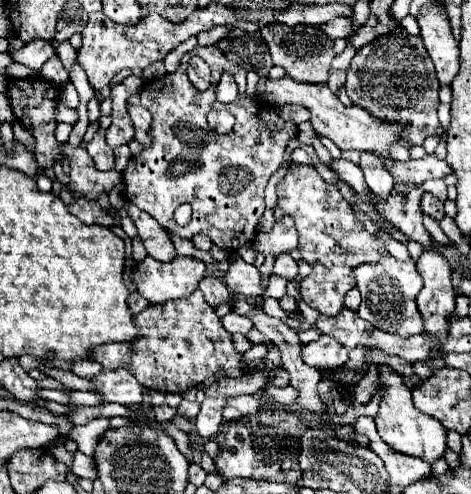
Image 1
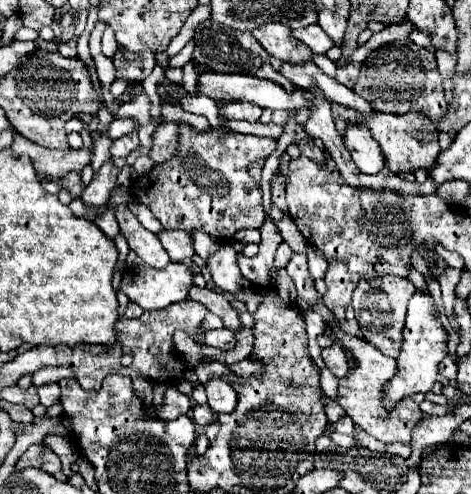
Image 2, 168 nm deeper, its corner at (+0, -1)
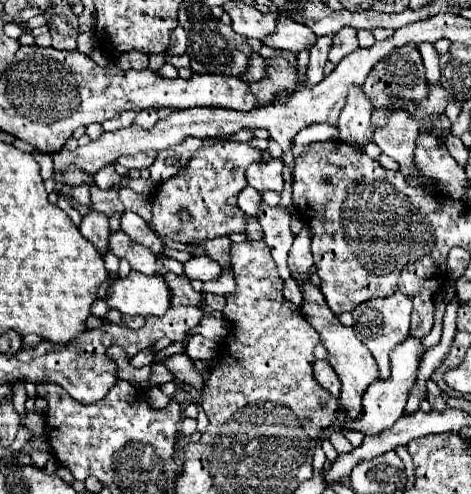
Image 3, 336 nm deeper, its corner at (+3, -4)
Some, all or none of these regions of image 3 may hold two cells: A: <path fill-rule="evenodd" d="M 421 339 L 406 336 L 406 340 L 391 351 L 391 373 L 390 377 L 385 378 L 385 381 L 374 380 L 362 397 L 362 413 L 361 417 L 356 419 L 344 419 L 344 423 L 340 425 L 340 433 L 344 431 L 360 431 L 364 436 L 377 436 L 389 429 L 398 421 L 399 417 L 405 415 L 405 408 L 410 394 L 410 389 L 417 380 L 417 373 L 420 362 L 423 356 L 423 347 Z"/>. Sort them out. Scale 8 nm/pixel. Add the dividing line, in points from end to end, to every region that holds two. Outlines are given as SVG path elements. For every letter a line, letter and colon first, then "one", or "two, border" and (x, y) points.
A: one

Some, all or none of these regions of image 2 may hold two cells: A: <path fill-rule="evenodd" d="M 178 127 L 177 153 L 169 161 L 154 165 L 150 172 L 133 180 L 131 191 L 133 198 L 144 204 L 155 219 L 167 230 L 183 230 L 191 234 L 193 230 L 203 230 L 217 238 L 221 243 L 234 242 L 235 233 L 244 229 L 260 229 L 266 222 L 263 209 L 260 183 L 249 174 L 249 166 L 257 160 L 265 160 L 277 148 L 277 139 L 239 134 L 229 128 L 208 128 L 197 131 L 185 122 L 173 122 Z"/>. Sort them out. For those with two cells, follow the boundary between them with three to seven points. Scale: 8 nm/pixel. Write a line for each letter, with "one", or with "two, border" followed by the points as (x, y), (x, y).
A: one

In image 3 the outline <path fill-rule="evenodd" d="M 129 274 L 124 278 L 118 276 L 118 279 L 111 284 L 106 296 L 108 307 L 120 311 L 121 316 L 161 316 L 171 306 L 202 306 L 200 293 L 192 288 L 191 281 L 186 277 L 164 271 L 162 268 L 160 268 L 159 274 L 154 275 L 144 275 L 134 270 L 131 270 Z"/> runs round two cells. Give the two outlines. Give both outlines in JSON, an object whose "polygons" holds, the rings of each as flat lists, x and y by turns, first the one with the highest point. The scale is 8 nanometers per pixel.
{"polygons":[[[162,268,159,270,159,275,166,281,166,285,170,289,171,306,202,306,201,295,192,288,191,281,188,278,170,271,164,271]],[[131,270,128,277,119,277,111,284,106,296,106,303,110,309,120,311,121,316,143,315,161,316,171,307,170,289,166,281,159,274,144,275,139,271]]]}

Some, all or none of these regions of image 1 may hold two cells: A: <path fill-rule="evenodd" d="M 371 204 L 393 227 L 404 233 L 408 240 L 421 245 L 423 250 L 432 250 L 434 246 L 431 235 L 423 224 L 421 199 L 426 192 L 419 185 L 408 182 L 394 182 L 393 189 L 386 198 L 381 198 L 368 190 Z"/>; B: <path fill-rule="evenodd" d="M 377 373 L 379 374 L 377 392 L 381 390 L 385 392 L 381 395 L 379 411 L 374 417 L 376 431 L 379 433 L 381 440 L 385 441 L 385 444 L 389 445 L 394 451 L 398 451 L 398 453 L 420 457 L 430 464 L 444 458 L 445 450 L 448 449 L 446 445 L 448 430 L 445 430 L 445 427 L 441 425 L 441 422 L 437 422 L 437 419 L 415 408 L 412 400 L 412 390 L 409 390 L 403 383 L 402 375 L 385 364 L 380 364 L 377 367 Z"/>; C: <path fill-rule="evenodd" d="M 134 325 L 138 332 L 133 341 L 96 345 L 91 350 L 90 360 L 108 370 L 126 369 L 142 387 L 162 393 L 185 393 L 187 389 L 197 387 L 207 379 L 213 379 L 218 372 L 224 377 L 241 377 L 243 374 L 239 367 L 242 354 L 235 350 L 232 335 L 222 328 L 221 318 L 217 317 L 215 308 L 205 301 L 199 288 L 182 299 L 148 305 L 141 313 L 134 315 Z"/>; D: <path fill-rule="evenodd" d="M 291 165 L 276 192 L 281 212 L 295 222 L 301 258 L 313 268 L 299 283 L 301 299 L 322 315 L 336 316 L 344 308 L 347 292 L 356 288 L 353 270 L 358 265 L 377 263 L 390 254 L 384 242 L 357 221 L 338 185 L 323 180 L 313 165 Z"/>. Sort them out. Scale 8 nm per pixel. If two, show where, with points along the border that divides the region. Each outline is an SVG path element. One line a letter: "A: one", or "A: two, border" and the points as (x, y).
A: one
B: one
C: one
D: one

